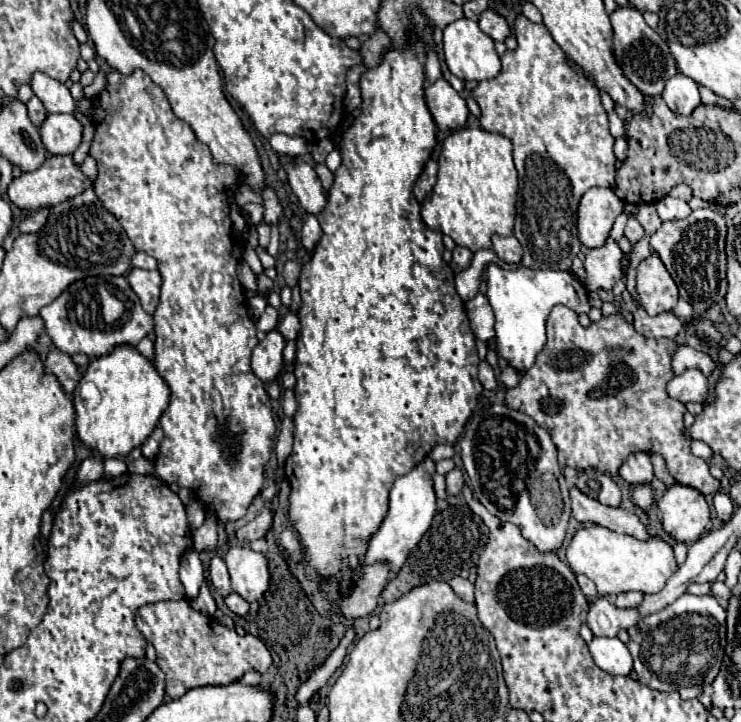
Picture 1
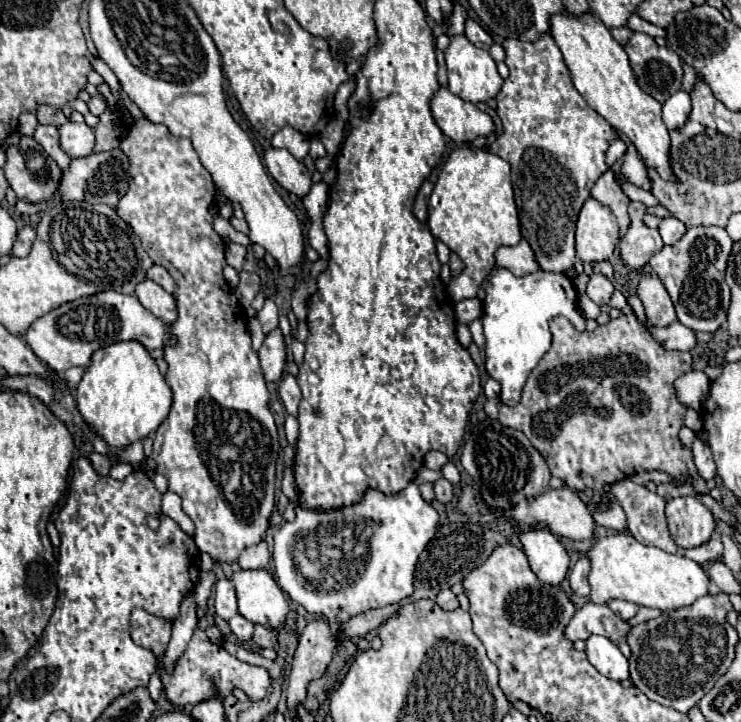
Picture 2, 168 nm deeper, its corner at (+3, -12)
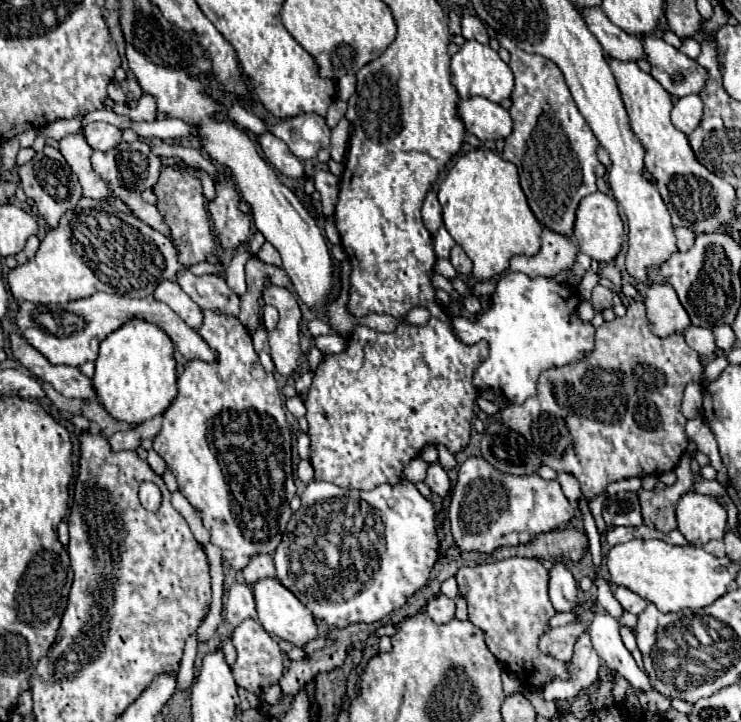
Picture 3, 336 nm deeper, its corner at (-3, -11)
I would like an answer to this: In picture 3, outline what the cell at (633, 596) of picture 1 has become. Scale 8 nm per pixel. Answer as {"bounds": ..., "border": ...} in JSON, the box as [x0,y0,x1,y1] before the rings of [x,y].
{"bounds":[614,587,648,615],"border":[[[618,587],[618,589],[614,591],[614,597],[616,597],[618,603],[624,607],[624,611],[630,611],[630,613],[634,613],[634,615],[640,615],[640,613],[646,609],[646,605],[648,605],[646,599],[642,599],[640,595],[632,593],[632,591],[626,589],[626,587]]]}

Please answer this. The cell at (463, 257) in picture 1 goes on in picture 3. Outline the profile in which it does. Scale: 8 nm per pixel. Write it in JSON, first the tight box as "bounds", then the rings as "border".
{"bounds":[450,245,472,275],"border":[[[454,245],[454,247],[452,247],[450,263],[454,265],[454,269],[456,269],[460,275],[470,275],[470,271],[472,271],[472,261],[470,261],[470,257],[464,253],[464,249],[462,249],[460,245]]]}

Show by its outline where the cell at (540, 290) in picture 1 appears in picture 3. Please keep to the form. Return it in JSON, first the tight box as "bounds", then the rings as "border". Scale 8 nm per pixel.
{"bounds":[452,271,594,405],"border":[[[506,271],[496,283],[496,289],[490,297],[490,309],[486,313],[482,313],[476,319],[452,317],[452,327],[460,341],[486,339],[490,343],[488,359],[474,373],[476,389],[478,391],[500,389],[510,403],[522,405],[528,397],[532,397],[536,393],[536,379],[542,371],[546,371],[550,367],[562,367],[562,365],[582,359],[584,353],[588,353],[594,347],[594,327],[592,327],[592,323],[586,323],[578,317],[578,313],[576,313],[578,303],[580,303],[578,293],[574,289],[570,289],[566,283],[558,283],[552,277],[530,279],[524,273]]]}

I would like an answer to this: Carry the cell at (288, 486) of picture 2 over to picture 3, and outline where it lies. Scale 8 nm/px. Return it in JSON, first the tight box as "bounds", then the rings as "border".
{"bounds":[296,460,314,484],"border":[[[301,460],[296,469],[298,479],[308,484],[314,479],[314,470],[311,463],[306,460]]]}

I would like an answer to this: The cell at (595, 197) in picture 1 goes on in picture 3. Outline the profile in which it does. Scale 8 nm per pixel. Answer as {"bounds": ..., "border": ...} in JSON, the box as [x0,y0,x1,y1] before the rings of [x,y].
{"bounds":[572,191,623,263],"border":[[[600,191],[584,197],[578,207],[578,213],[576,213],[576,225],[574,225],[574,235],[572,235],[572,241],[578,245],[578,249],[594,261],[610,263],[620,253],[623,239],[623,223],[618,215],[618,205],[616,205],[614,197],[604,195]]]}

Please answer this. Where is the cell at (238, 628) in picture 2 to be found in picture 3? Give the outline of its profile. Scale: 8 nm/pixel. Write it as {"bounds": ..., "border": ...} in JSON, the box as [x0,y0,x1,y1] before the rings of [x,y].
{"bounds":[232,619,284,693],"border":[[[248,619],[248,621],[242,621],[234,633],[232,633],[232,641],[238,649],[238,659],[232,667],[232,673],[234,673],[234,679],[240,687],[252,691],[252,693],[258,693],[258,689],[262,685],[272,685],[272,683],[278,683],[278,679],[282,677],[282,671],[284,671],[284,665],[282,665],[282,651],[278,647],[278,643],[264,631],[264,627],[256,621],[256,619]]]}

